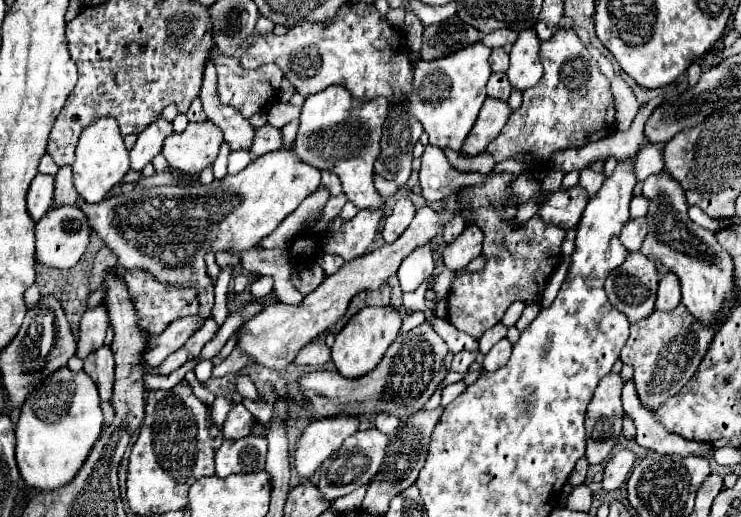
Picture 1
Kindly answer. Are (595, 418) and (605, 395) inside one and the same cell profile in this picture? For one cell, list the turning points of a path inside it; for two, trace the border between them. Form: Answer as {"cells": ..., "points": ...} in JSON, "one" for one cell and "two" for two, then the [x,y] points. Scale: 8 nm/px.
{"cells":"one","points":[[603,405]]}

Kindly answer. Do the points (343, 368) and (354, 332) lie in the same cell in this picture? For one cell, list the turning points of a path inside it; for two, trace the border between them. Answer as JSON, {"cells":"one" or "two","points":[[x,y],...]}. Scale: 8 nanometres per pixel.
{"cells":"one","points":[[347,364]]}

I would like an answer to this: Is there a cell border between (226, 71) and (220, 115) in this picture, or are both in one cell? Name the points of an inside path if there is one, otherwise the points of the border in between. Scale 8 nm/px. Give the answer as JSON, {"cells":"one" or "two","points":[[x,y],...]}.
{"cells":"two","points":[[212,60],[217,76],[217,101],[220,101],[221,105],[231,106],[242,114],[244,118],[249,119]]}

